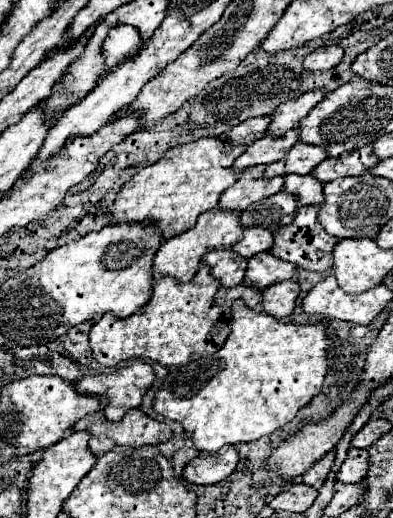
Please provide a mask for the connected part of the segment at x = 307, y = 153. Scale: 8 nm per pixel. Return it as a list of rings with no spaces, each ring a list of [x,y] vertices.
[[[297,142],[279,162],[273,162],[267,170],[265,170],[265,178],[273,178],[273,176],[287,176],[287,174],[311,174],[311,170],[323,162],[325,158],[329,158],[329,152],[321,146],[313,146],[313,144],[305,144],[305,142]]]

